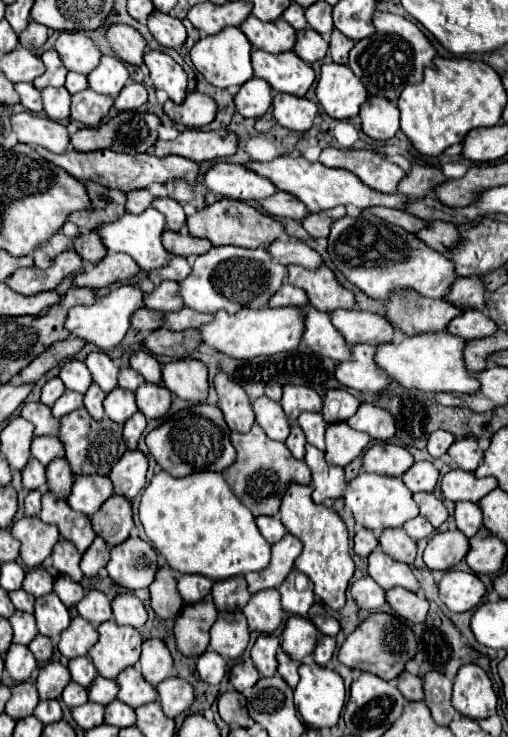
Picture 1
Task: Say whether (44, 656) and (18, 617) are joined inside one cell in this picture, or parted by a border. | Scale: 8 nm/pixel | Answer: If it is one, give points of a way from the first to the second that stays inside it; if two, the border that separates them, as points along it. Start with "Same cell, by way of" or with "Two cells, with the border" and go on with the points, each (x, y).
Two cells, with the border (28, 646), (28, 644), (32, 643), (32, 640), (35, 640), (35, 637), (39, 633)

